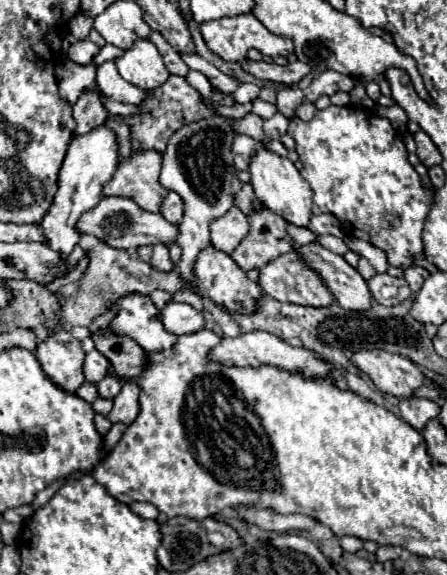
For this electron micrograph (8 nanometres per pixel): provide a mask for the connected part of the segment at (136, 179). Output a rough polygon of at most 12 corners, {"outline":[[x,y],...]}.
{"outline":[[154,149],[120,159],[104,195],[128,197],[158,213],[162,155]]}

